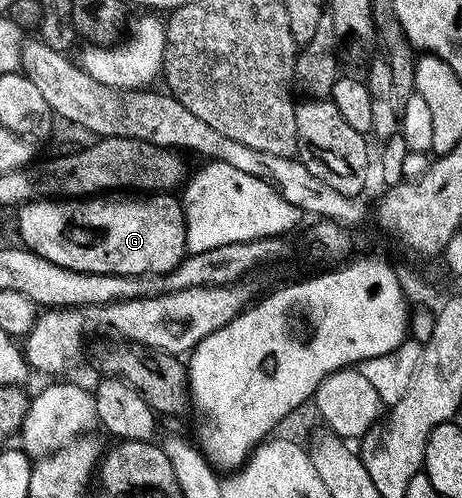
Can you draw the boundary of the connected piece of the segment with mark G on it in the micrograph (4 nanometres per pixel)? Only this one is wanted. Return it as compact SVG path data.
M89 194L84 198L34 198L25 201L16 209L17 232L21 235L20 243L29 251L47 258L47 262L55 262L55 266L63 266L67 270L86 272L87 274L111 274L112 276L143 276L170 272L180 260L184 260L185 251L185 209L180 199L173 194Z

